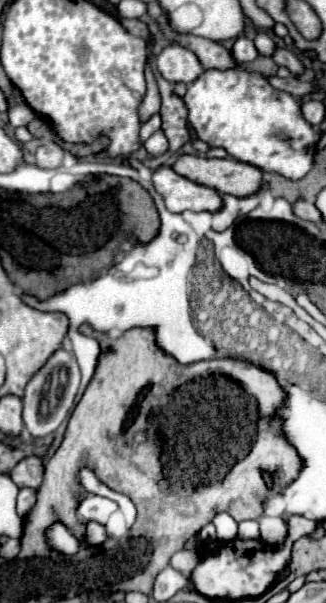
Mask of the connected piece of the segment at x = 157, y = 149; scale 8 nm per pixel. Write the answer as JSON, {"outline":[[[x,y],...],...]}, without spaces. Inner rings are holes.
{"outline":[[[163,131],[153,133],[153,135],[151,135],[151,137],[145,141],[145,149],[147,149],[147,153],[149,153],[149,155],[153,155],[153,157],[159,157],[159,155],[167,153],[169,143],[167,143],[165,133],[163,133]]]}

